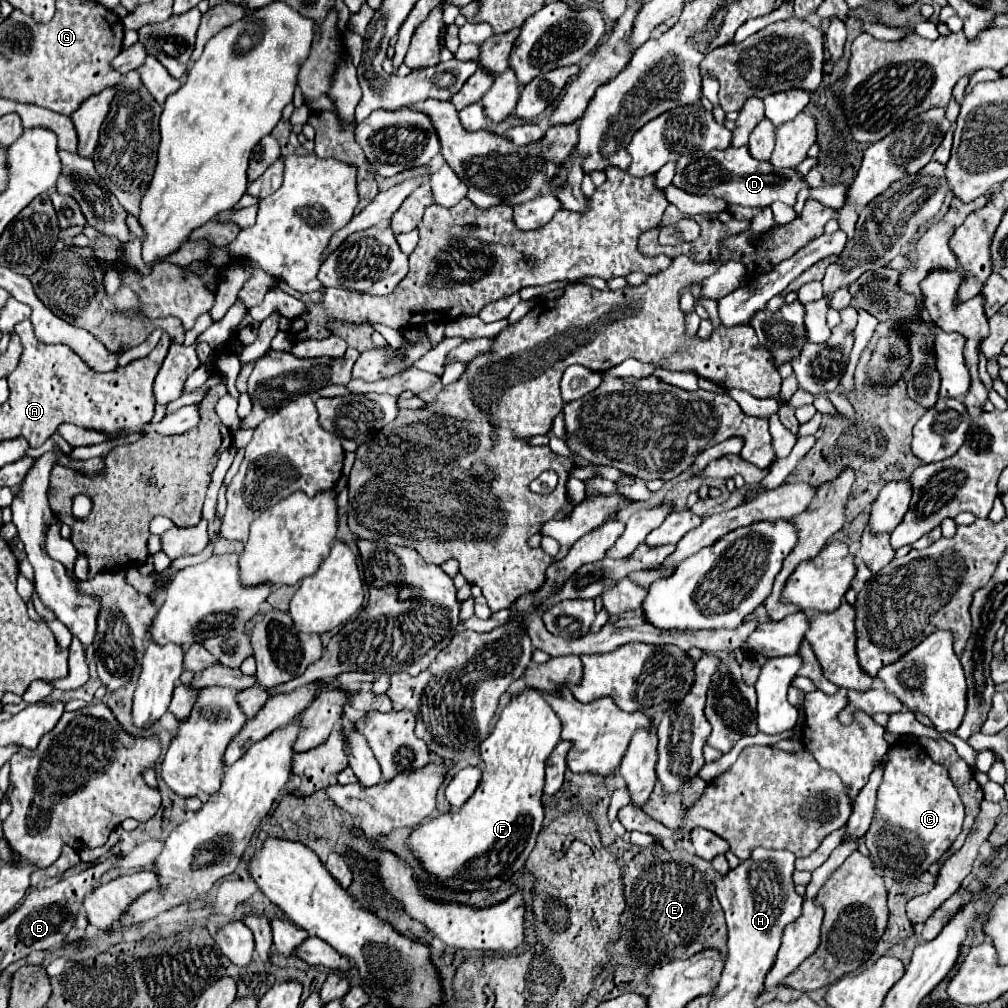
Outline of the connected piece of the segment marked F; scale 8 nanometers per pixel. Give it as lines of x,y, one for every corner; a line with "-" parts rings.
526,686
522,692
510,696
506,706
500,712
500,718
492,730
492,734
482,742
482,760
484,772
482,780
472,794
472,798
458,810
450,810
424,822
418,826
410,836
410,848
420,858
422,866
438,876
438,880
446,888
456,890
480,890
480,888
498,888
502,882
510,880
530,856
536,836
542,828
544,820
544,770
546,770
546,756
552,754
554,746
560,742
560,722
558,714
550,708
544,696
536,690

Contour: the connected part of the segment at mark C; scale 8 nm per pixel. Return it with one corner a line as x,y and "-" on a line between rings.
906,742
896,744
888,754
884,778
878,788
876,816
872,820
870,830
866,832
866,846
870,850
876,868
886,878
896,882
918,880
952,846
952,842
962,830
962,820
964,820
964,806
958,796
958,790
950,782
948,770
942,764
932,762
932,758
924,754
920,744
906,744

